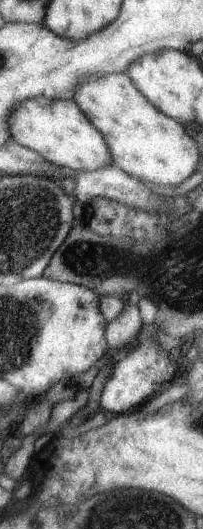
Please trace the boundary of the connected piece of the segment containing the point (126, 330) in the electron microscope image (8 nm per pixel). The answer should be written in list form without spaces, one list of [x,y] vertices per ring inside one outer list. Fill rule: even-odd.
[[[125,298],[124,305],[125,307],[121,309],[121,315],[105,325],[105,340],[108,351],[93,364],[93,366],[96,366],[96,374],[103,365],[110,362],[113,353],[117,353],[119,349],[135,343],[135,337],[144,325],[140,319],[137,306],[132,305]]]

